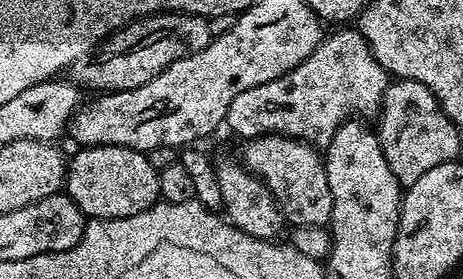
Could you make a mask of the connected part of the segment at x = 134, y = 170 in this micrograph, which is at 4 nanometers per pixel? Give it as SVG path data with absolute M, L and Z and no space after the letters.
M82 147L69 156L64 191L90 219L132 217L159 202L158 172L141 151L127 147Z

